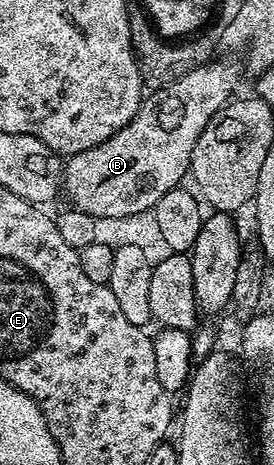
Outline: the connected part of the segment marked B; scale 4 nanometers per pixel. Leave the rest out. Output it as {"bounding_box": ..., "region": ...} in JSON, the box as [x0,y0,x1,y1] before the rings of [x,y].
{"bounding_box":[60,59,238,222],"region":[[[211,59],[188,74],[176,78],[171,84],[153,89],[143,99],[138,113],[128,126],[121,128],[112,138],[100,142],[100,146],[92,146],[92,150],[84,150],[80,154],[69,157],[65,161],[66,169],[60,172],[60,188],[73,207],[84,214],[94,216],[99,222],[105,220],[126,220],[129,216],[138,216],[141,212],[149,213],[168,194],[168,190],[179,187],[182,179],[187,179],[190,171],[190,159],[194,153],[200,134],[208,126],[208,122],[231,99],[234,87],[238,84],[238,68],[230,60]]]}

